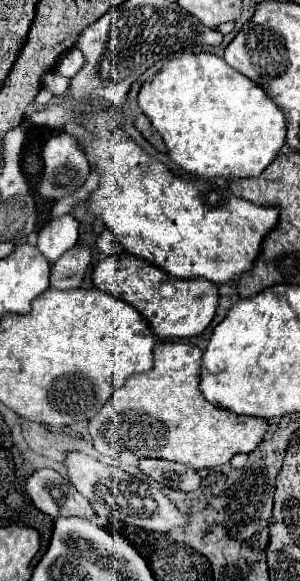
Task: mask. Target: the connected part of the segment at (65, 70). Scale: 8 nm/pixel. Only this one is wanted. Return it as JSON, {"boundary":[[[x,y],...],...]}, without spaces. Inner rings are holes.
{"boundary":[[[79,48],[67,50],[57,62],[57,70],[67,78],[73,78],[73,74],[77,74],[81,70],[81,66],[85,66],[85,58]]]}

